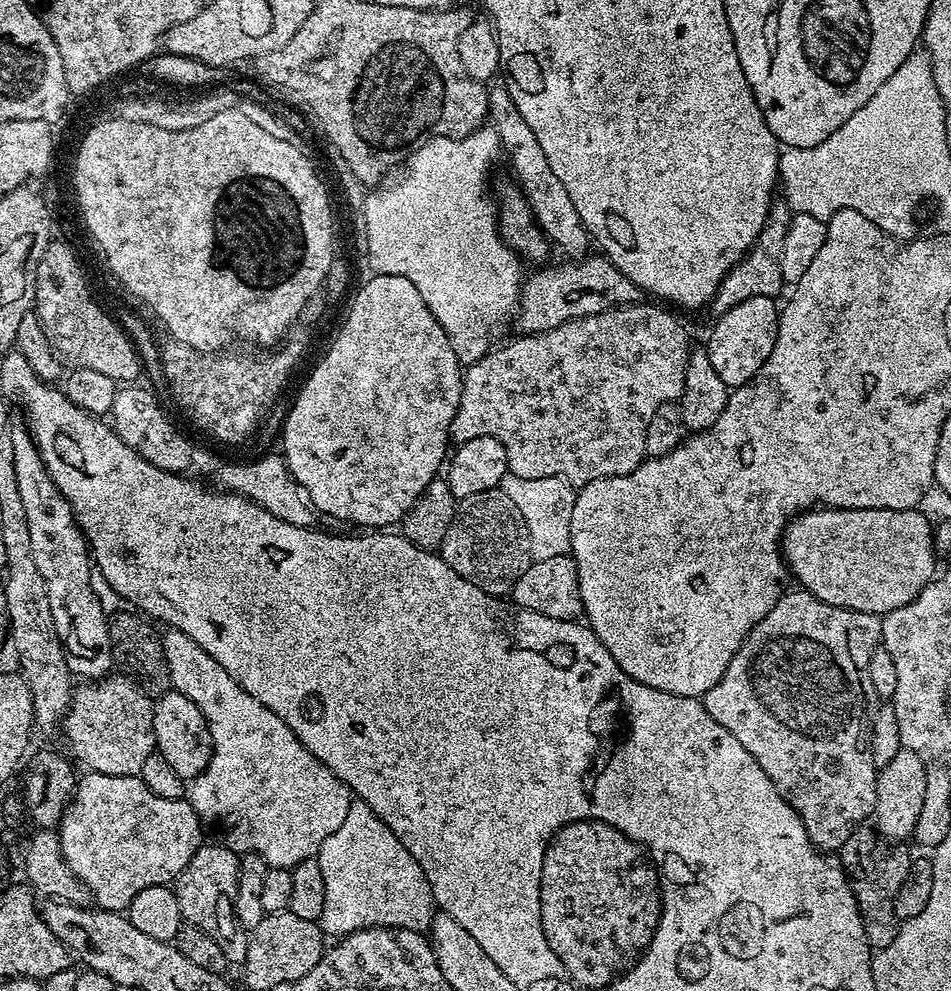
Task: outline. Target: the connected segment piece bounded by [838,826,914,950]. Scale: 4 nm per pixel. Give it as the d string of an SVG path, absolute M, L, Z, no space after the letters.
M861 826L856 828L854 834L850 834L850 838L846 838L844 845L838 849L840 865L848 876L848 884L858 902L868 946L873 950L890 946L900 929L894 910L894 898L906 879L906 870L910 870L914 859L913 853L908 853L908 846L907 843L881 836L875 827Z

